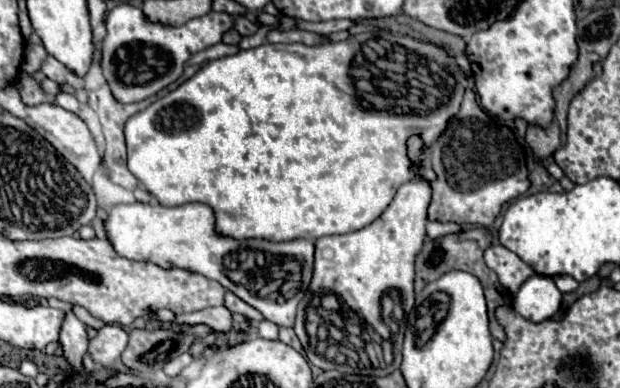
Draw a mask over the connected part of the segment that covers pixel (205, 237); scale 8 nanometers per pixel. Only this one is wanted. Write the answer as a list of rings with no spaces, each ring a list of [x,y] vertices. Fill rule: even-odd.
[[[159,203],[115,205],[109,209],[103,227],[117,255],[133,261],[151,261],[159,267],[183,267],[215,279],[279,327],[293,327],[297,305],[311,283],[313,241],[267,243],[261,239],[219,239],[215,235],[215,215],[211,215],[211,207],[201,203],[179,207],[163,207]]]

